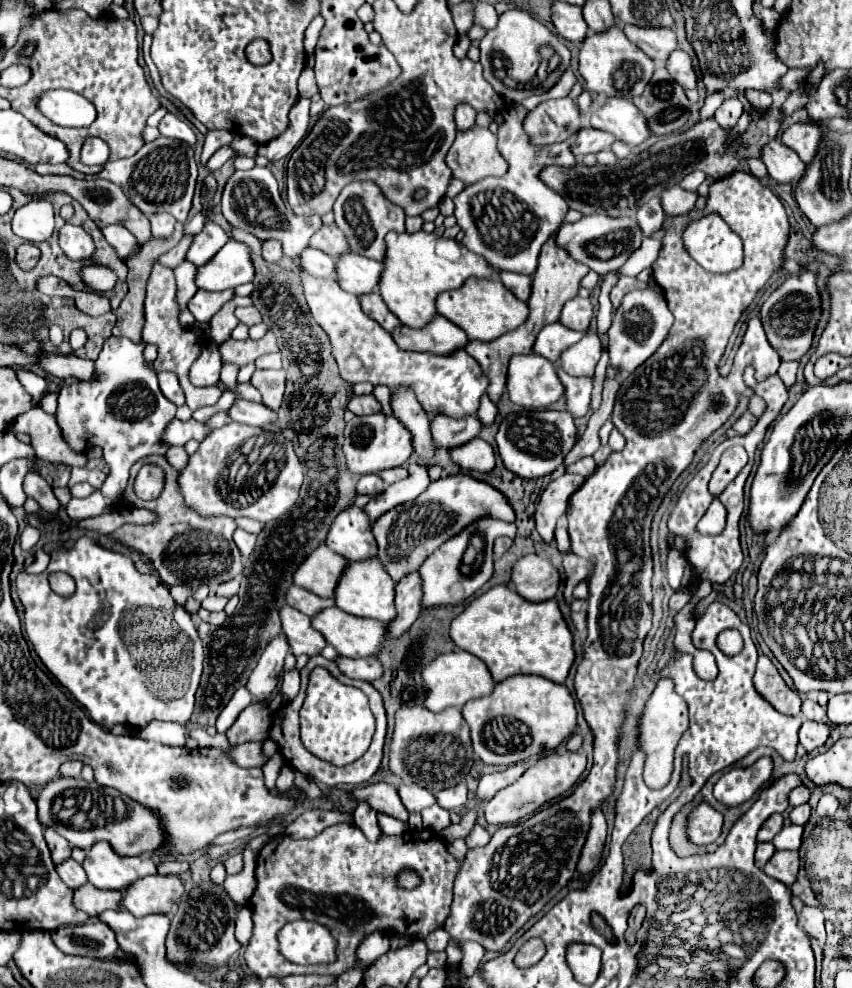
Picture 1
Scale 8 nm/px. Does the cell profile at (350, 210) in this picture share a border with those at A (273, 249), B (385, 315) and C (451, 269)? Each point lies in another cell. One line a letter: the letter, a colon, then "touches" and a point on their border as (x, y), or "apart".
A: apart
B: apart
C: touches (384, 240)

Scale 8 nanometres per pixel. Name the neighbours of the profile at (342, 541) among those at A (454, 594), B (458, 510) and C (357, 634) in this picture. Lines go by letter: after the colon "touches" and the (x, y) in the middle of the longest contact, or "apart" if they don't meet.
A: apart
B: touches (374, 538)
C: apart

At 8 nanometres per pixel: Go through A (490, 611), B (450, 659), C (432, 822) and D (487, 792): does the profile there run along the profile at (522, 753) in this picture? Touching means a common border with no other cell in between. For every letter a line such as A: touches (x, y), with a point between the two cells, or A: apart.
A: touches (531, 674)
B: touches (479, 696)
C: apart
D: touches (514, 763)

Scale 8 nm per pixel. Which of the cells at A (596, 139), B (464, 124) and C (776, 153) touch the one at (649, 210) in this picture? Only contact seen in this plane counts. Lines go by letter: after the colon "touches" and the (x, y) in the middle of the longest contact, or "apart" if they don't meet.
A: apart
B: apart
C: apart

